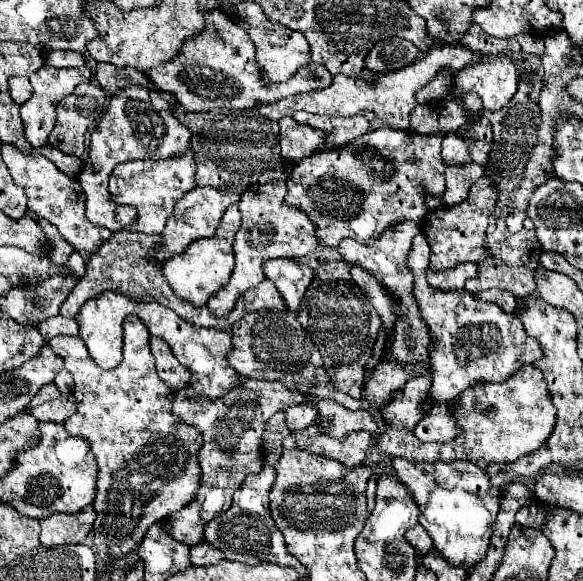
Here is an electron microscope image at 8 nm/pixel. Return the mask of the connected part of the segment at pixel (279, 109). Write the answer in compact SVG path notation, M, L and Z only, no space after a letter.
M463 43L435 45L427 55L423 55L415 63L411 63L405 69L399 69L395 73L381 75L375 81L355 79L355 77L347 77L347 75L335 75L329 87L309 91L309 93L299 93L297 97L285 97L275 103L263 103L263 105L257 105L255 111L271 121L279 121L281 117L293 115L295 111L309 111L309 113L317 113L317 115L355 115L355 113L363 113L363 111L371 109L377 113L377 117L383 123L387 123L395 129L407 129L409 127L409 113L417 105L415 95L419 89L423 89L429 81L433 81L439 71L447 69L451 73L457 73L469 65L479 63L481 57L483 55L479 51L473 51Z

